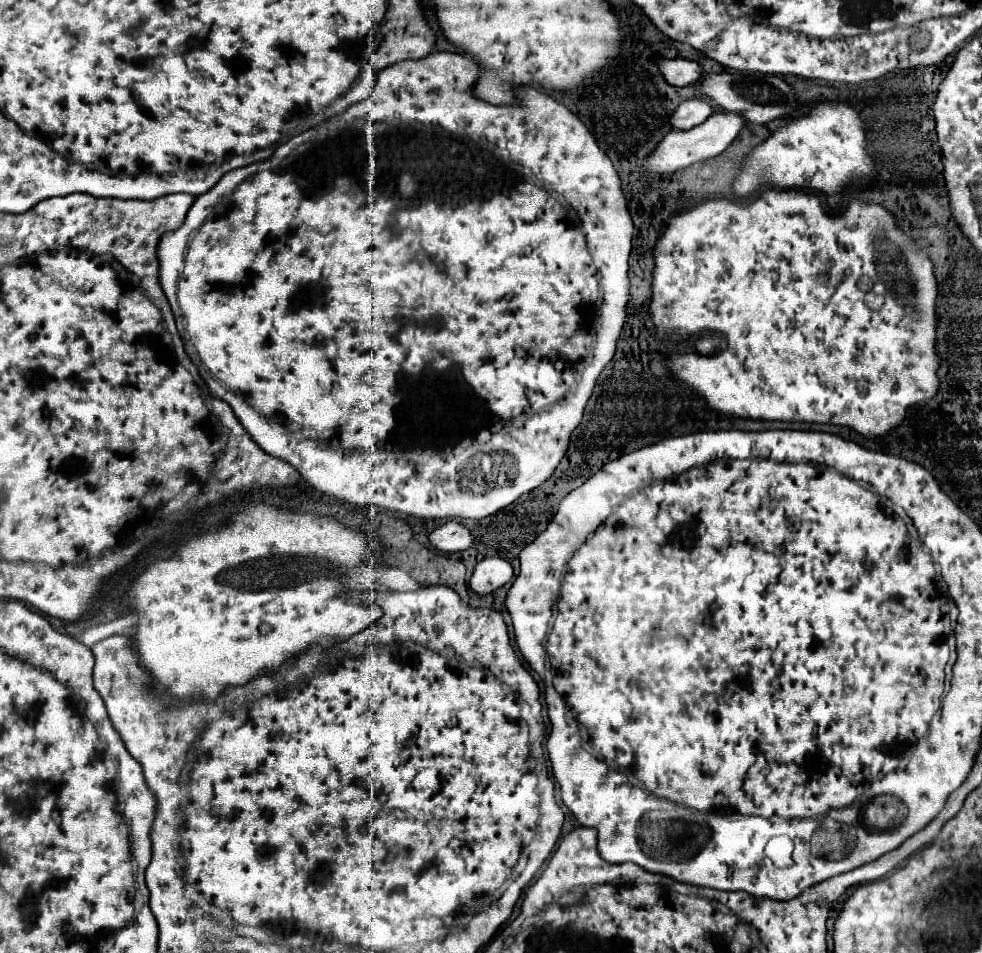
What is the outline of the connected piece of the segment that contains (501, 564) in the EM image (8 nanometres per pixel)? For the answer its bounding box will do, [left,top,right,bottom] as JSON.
[469,558,513,596]

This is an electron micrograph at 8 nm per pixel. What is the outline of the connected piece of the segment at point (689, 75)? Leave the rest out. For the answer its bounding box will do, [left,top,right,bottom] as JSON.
[657,58,703,86]

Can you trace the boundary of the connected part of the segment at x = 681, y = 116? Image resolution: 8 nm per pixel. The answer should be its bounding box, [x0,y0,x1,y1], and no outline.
[671,100,711,130]

